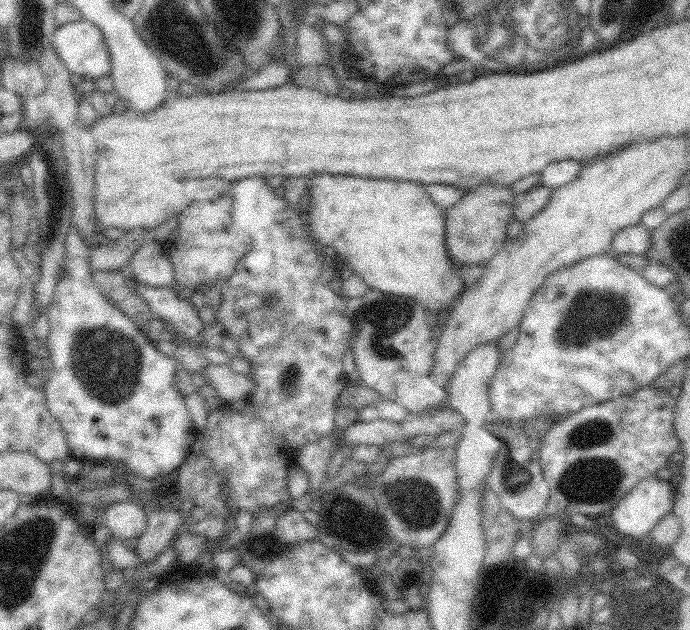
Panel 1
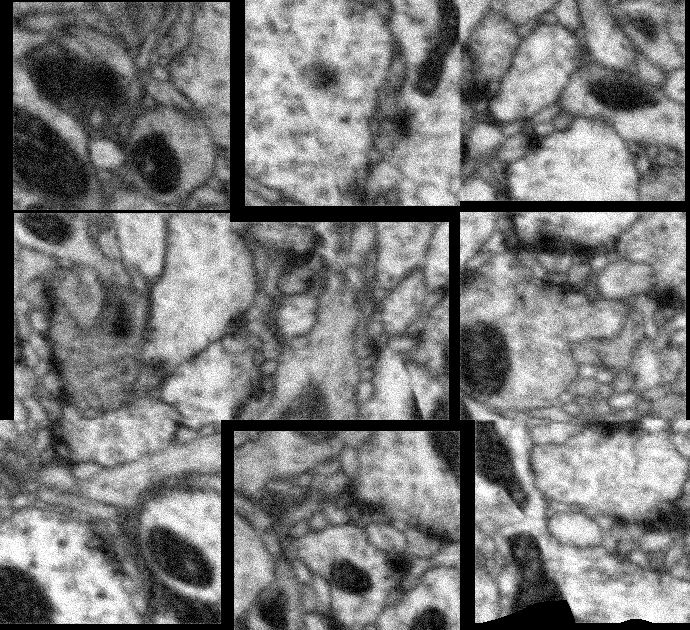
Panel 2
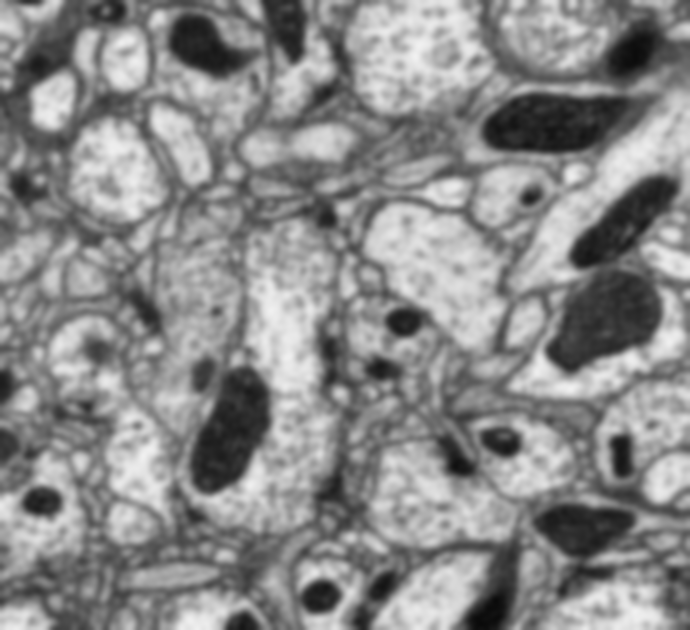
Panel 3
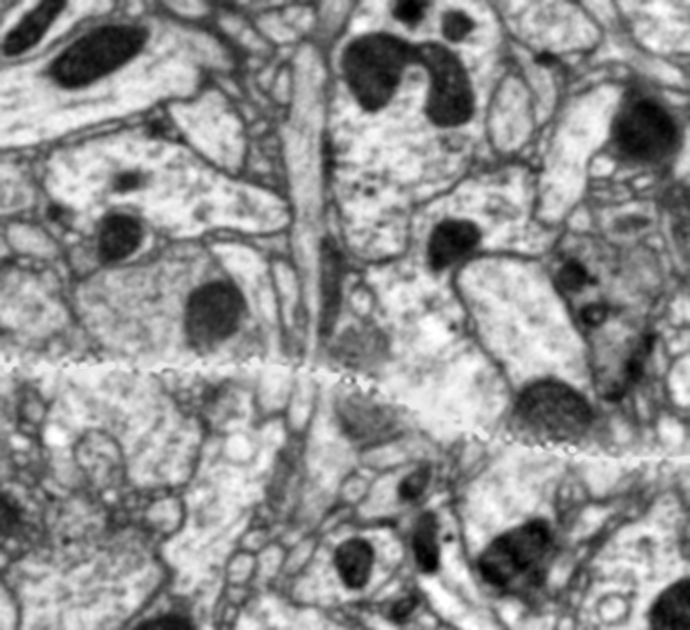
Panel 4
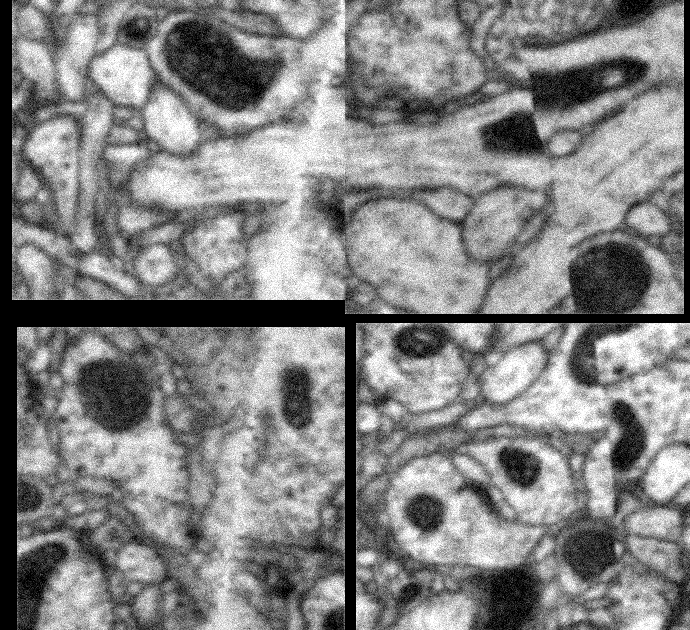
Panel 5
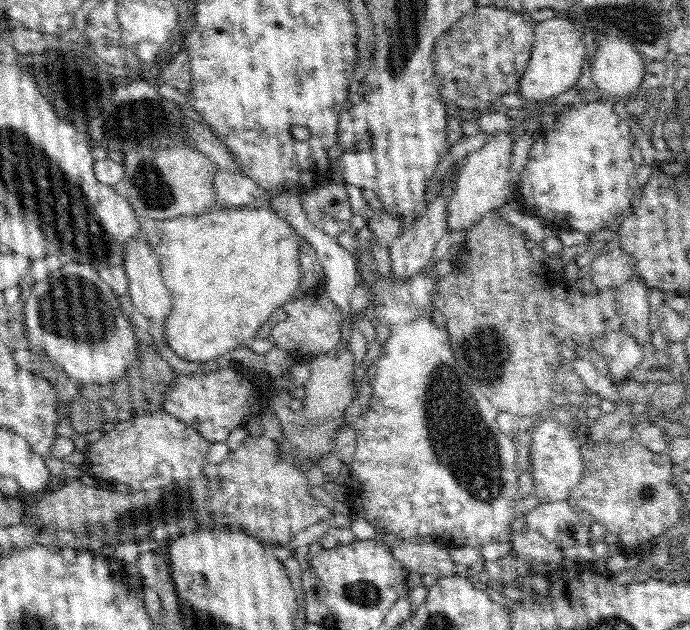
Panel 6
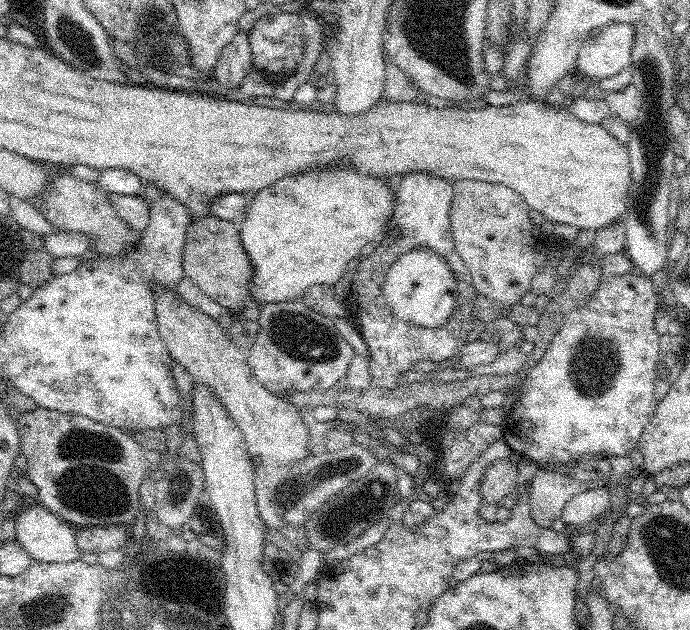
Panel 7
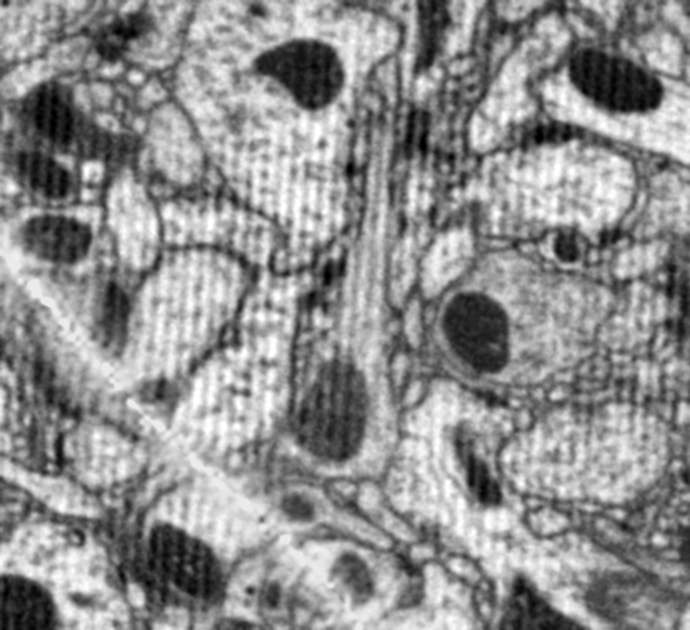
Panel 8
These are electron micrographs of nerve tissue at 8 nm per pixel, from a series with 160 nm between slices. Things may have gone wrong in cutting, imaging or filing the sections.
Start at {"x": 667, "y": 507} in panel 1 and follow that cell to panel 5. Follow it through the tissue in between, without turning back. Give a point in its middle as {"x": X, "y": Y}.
{"x": 676, "y": 465}

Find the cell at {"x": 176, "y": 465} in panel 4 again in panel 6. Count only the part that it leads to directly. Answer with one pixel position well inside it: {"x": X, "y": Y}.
{"x": 630, "y": 490}

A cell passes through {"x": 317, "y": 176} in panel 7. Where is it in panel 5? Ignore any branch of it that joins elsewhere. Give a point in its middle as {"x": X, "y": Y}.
{"x": 417, "y": 261}

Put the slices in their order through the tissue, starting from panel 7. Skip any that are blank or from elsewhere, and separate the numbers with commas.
7, 1, 5, 3, 6, 2, 8, 4

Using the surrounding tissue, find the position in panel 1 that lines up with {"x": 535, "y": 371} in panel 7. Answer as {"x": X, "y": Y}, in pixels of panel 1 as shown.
{"x": 166, "y": 379}

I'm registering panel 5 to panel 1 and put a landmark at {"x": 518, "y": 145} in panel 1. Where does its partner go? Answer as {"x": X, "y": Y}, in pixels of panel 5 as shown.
{"x": 530, "y": 161}

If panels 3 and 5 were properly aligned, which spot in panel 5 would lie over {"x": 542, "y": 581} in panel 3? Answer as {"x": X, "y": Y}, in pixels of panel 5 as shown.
{"x": 559, "y": 598}

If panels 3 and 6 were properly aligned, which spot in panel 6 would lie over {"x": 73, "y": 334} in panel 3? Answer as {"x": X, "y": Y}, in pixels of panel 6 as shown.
{"x": 616, "y": 334}

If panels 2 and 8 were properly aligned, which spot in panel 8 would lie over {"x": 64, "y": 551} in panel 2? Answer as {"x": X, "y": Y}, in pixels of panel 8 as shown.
{"x": 74, "y": 568}

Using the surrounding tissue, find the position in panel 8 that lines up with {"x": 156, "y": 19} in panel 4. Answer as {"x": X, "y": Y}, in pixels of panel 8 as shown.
{"x": 529, "y": 26}

